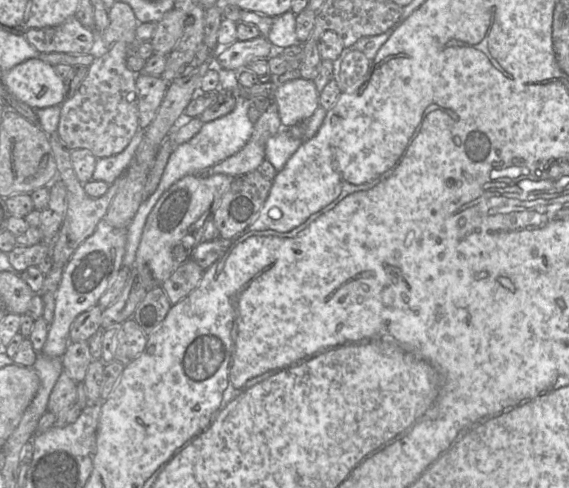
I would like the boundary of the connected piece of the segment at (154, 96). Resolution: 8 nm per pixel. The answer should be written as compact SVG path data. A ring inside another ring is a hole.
M137 74L139 129L145 129L155 118L168 84L161 77Z

